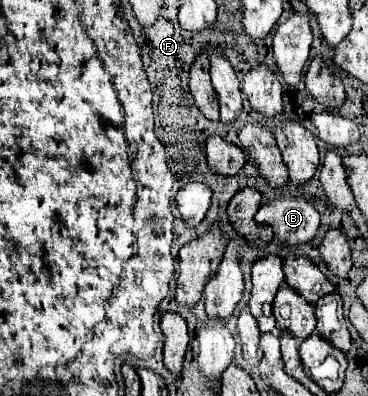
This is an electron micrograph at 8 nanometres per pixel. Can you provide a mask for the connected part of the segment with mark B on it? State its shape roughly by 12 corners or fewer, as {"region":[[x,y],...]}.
{"region":[[274,197],[256,213],[282,245],[316,237],[320,213],[304,197]]}

